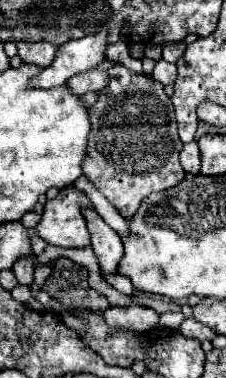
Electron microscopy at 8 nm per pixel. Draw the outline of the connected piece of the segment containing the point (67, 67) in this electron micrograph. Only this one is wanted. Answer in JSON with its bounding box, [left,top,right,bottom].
[30,31,106,89]

